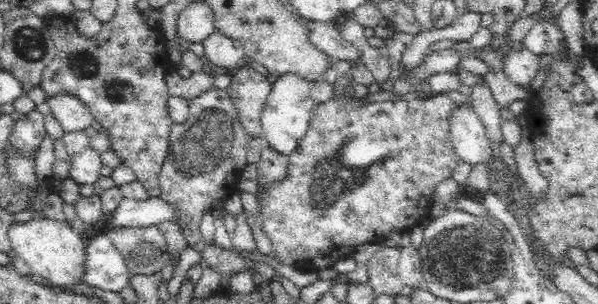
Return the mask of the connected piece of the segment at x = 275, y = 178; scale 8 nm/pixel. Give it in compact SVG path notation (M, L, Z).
M265 142L260 154L260 161L256 165L258 174L255 181L257 183L256 197L258 205L261 205L264 196L268 193L268 188L283 182L288 173L289 163L287 156L273 152Z

